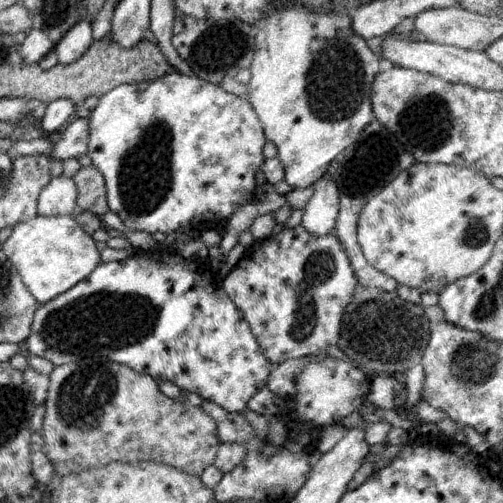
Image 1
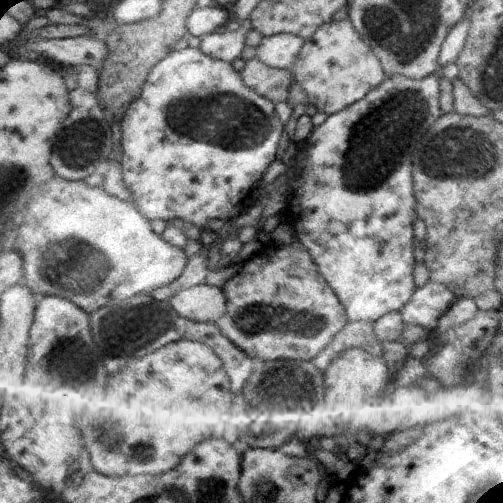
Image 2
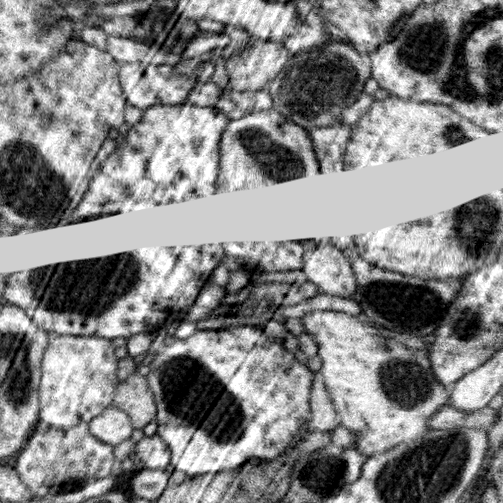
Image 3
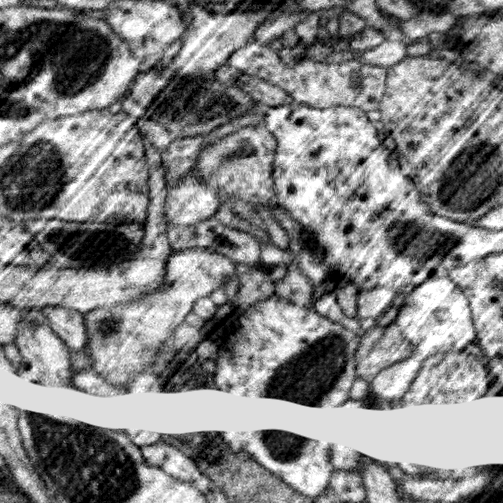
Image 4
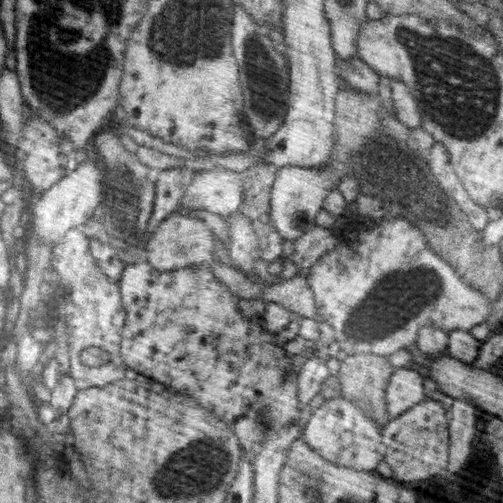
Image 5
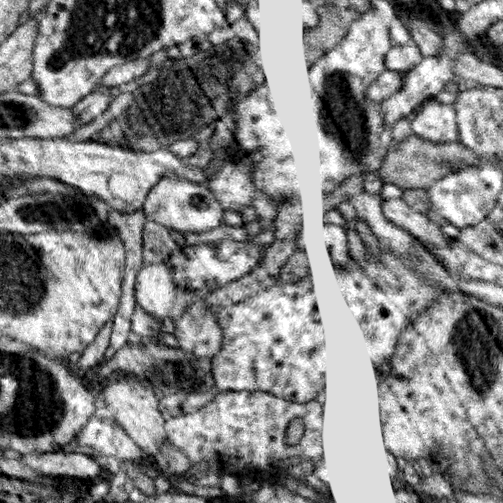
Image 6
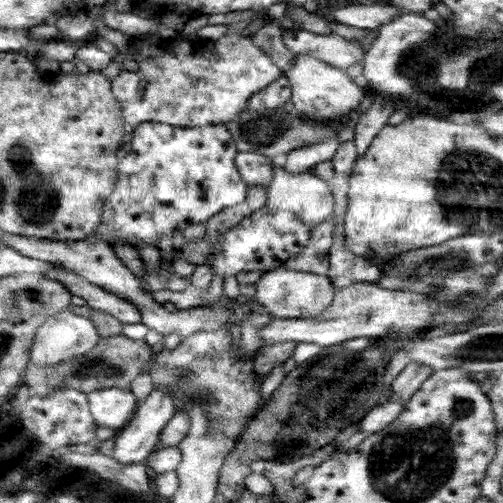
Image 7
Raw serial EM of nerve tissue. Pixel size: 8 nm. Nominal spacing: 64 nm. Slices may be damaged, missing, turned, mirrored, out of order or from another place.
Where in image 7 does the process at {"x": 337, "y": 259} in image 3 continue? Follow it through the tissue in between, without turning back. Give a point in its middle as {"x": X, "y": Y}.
{"x": 310, "y": 197}

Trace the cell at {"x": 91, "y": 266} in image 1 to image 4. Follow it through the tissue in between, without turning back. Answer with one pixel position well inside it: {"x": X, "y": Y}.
{"x": 436, "y": 315}

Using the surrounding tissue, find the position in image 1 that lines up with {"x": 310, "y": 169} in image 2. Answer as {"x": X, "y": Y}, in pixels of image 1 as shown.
{"x": 155, "y": 267}

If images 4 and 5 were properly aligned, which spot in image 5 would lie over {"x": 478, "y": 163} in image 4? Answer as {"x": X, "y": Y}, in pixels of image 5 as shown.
{"x": 178, "y": 477}

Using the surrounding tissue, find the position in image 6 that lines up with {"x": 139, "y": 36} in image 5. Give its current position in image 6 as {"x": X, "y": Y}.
{"x": 9, "y": 322}

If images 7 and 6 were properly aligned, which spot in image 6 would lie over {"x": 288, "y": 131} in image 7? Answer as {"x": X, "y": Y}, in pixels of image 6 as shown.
{"x": 163, "y": 368}

